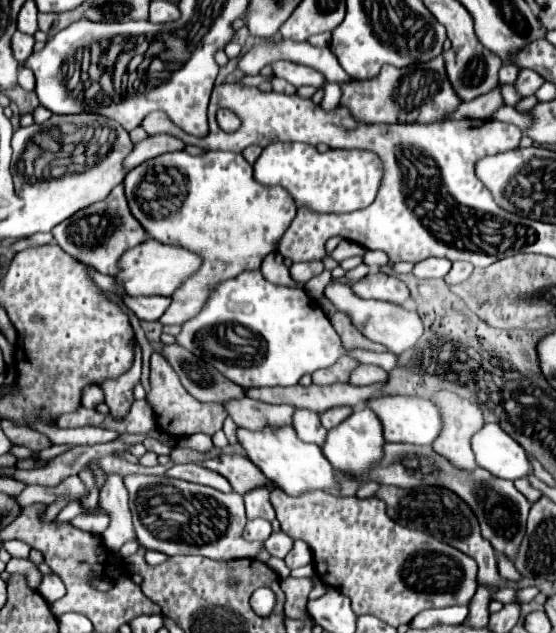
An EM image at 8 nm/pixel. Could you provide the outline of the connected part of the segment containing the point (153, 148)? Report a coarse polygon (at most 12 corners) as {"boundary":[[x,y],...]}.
{"boundary":[[169,134],[149,136],[133,146],[125,170],[165,152],[183,150],[183,142]]}

